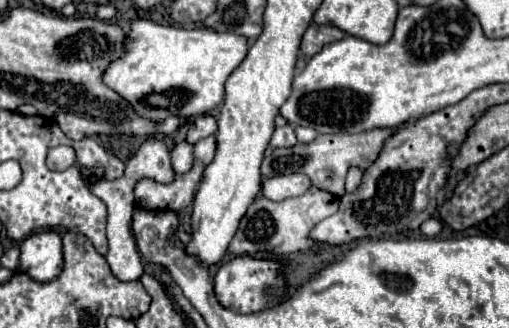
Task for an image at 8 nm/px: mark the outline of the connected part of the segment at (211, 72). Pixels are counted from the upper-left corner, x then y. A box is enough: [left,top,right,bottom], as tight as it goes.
[103,19,249,123]

